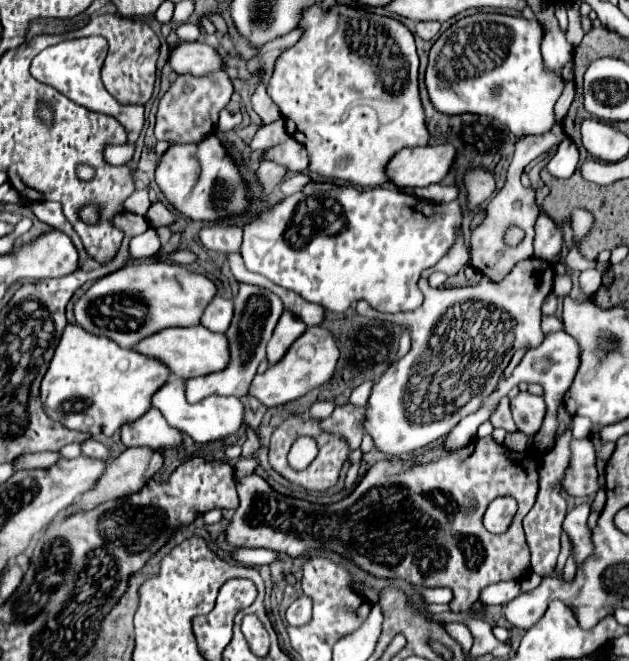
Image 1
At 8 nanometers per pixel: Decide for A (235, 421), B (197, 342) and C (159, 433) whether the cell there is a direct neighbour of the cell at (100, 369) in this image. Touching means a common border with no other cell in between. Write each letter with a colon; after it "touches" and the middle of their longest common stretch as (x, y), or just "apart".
A: touches (156, 391)
B: touches (154, 359)
C: touches (135, 419)

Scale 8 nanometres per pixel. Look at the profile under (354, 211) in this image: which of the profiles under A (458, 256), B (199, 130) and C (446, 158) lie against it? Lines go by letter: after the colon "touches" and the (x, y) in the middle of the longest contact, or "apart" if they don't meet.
A: touches (441, 256)
B: apart
C: touches (395, 187)

